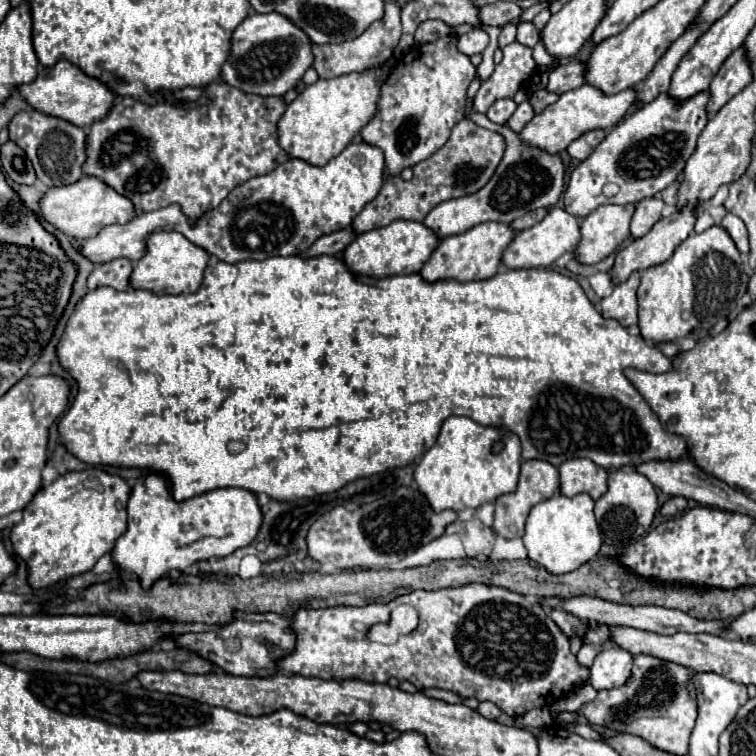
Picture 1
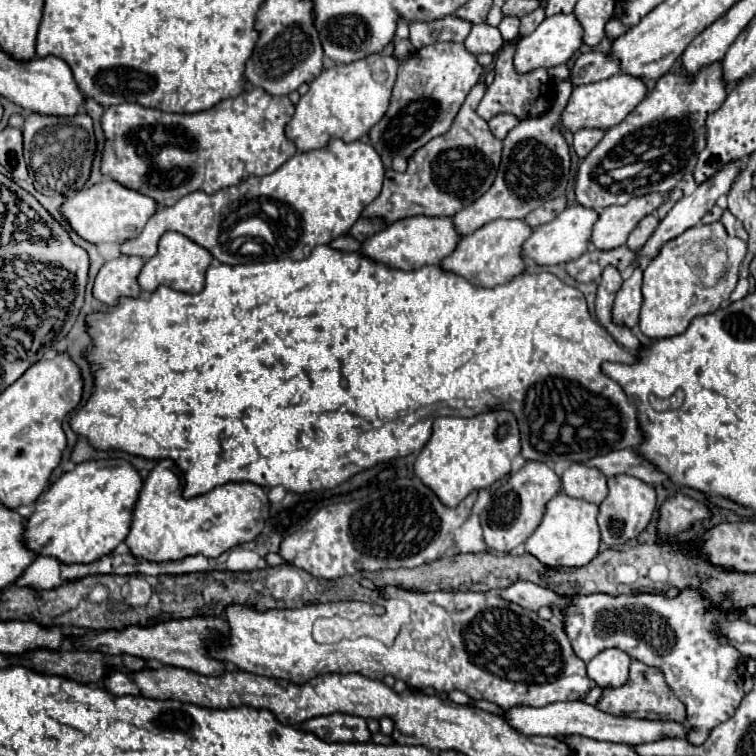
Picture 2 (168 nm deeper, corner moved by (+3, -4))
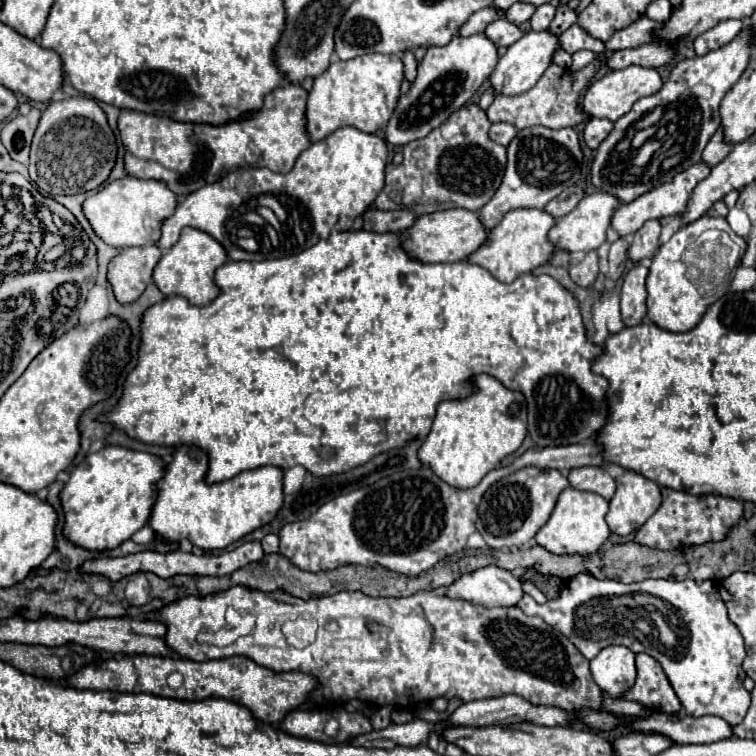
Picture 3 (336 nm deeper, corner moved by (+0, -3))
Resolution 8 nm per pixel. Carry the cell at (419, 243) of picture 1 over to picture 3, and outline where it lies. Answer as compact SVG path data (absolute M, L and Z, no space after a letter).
M464 208L442 210L434 214L424 214L416 224L404 230L404 248L406 252L420 262L458 262L466 260L480 246L488 244L488 230L478 220L476 212Z

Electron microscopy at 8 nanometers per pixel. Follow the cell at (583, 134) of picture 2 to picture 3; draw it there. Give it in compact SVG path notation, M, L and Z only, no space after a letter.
M590 118L584 128L584 142L594 150L600 146L600 142L610 134L614 122L606 118Z

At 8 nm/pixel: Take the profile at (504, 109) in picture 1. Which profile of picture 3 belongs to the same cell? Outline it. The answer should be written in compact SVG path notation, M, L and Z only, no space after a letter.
M496 122L496 124L492 124L488 136L490 136L496 144L508 146L508 144L512 142L512 138L516 136L516 132L518 132L518 130L516 130L512 124L508 124L508 122Z

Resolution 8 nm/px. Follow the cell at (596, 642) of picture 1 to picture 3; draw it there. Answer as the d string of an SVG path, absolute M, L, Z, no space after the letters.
M580 572L568 580L558 600L536 604L532 596L524 594L516 606L522 608L524 614L540 616L552 628L560 630L588 660L592 660L602 648L612 644L622 644L632 652L650 654L662 664L664 672L668 674L668 680L676 696L680 698L686 714L692 714L692 716L712 714L712 716L724 718L730 724L740 724L748 712L750 694L742 684L746 678L742 670L742 660L746 656L744 640L736 630L736 626L730 622L726 614L726 606L718 592L718 584L714 580L696 582L692 578L688 580L650 578L642 582L624 584L608 578L598 580L588 572Z

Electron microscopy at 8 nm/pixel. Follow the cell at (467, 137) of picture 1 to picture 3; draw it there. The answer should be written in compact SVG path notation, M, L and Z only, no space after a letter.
M476 104L456 110L428 136L404 146L404 162L386 168L386 184L374 206L378 210L408 208L430 214L444 208L478 212L498 190L506 170L506 148L488 138L492 122Z

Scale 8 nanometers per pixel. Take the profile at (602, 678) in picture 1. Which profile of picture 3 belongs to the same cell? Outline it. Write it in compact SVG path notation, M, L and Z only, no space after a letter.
M608 646L590 660L590 672L602 692L612 698L620 698L636 680L634 652L626 646Z

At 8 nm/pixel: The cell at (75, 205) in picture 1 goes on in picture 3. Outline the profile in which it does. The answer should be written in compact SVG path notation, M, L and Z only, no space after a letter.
M126 176L114 180L96 194L84 200L84 214L96 234L114 248L126 246L148 246L160 238L160 222L176 212L178 198L160 180L142 180L136 176Z

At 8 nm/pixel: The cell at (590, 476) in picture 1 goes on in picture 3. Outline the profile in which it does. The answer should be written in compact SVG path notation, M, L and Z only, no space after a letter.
M584 466L570 470L568 482L576 490L586 490L586 492L596 492L610 500L616 492L616 482L614 478L606 472L604 466Z

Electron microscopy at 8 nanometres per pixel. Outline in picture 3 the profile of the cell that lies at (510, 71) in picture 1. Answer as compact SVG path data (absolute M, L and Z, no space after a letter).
M598 58L592 64L578 70L578 72L572 72L568 68L552 64L544 72L544 76L538 80L538 84L534 88L530 88L528 92L524 92L520 96L502 96L502 94L498 94L492 102L492 106L486 112L488 120L490 122L510 122L518 130L528 128L528 126L546 126L546 128L576 126L576 124L590 118L580 106L580 96L582 96L582 90L586 90L588 82L594 80L594 76L598 72L598 66L600 66Z

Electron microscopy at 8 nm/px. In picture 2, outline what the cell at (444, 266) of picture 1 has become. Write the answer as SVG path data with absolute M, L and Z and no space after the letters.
M495 219L471 235L461 237L455 251L441 261L445 271L453 271L455 275L465 277L473 285L481 287L497 287L511 281L515 275L523 271L521 245L533 233L533 229L523 219Z

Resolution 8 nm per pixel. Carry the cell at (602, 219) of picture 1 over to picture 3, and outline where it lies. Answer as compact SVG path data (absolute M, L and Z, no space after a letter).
M698 162L696 166L684 170L684 174L676 174L676 178L672 182L666 182L664 186L658 186L656 190L650 190L648 194L642 194L640 198L628 202L628 204L622 204L614 216L612 216L612 228L620 234L620 236L628 236L632 232L636 232L638 228L642 228L642 224L646 220L660 220L664 216L674 216L674 214L682 214L686 208L688 208L688 200L692 196L692 190L696 188L696 184L700 180L704 180L708 174L710 174L710 166L706 162Z

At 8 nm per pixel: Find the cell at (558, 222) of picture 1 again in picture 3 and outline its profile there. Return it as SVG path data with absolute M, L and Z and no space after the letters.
M594 192L588 194L580 200L580 204L566 216L562 216L556 226L548 232L550 242L554 242L558 248L562 250L570 250L570 252L590 252L596 250L602 242L606 242L606 230L610 226L612 214L614 210L620 206L620 200L608 192Z

